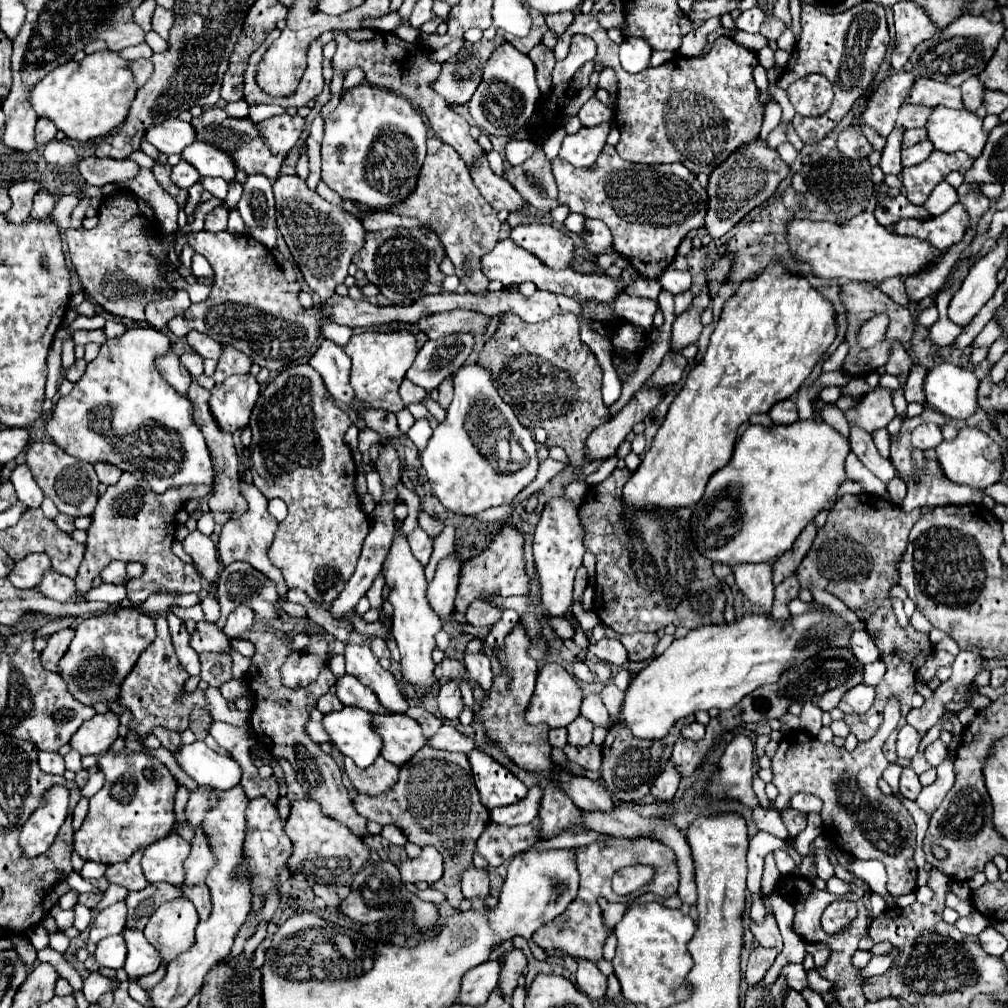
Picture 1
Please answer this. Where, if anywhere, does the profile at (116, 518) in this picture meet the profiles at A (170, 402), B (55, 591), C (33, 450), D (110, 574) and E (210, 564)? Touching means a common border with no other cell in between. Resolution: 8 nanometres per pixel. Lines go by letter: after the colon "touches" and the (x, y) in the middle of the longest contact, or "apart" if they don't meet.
A: touches (166, 489)
B: touches (77, 587)
C: touches (95, 506)
D: touches (112, 561)
E: touches (196, 569)

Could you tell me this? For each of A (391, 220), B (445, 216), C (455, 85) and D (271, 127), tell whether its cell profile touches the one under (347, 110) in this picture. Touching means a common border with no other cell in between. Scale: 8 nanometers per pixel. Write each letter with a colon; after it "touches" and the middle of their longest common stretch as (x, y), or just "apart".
A: touches (382, 211)
B: touches (417, 178)
C: apart
D: apart

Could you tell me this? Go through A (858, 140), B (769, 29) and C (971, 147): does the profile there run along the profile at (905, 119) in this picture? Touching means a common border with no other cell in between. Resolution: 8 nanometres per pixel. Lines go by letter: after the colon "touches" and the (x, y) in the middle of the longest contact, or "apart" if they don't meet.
A: apart
B: apart
C: touches (928, 117)

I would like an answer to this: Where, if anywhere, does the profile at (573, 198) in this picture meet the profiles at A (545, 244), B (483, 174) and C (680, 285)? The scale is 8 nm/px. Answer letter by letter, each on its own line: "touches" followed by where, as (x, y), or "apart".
A: apart
B: apart
C: touches (661, 272)

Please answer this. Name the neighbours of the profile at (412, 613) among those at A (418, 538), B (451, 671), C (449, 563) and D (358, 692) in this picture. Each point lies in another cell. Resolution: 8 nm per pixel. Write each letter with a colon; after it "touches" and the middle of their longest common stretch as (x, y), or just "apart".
A: touches (413, 553)
B: touches (433, 674)
C: touches (431, 605)
D: apart

